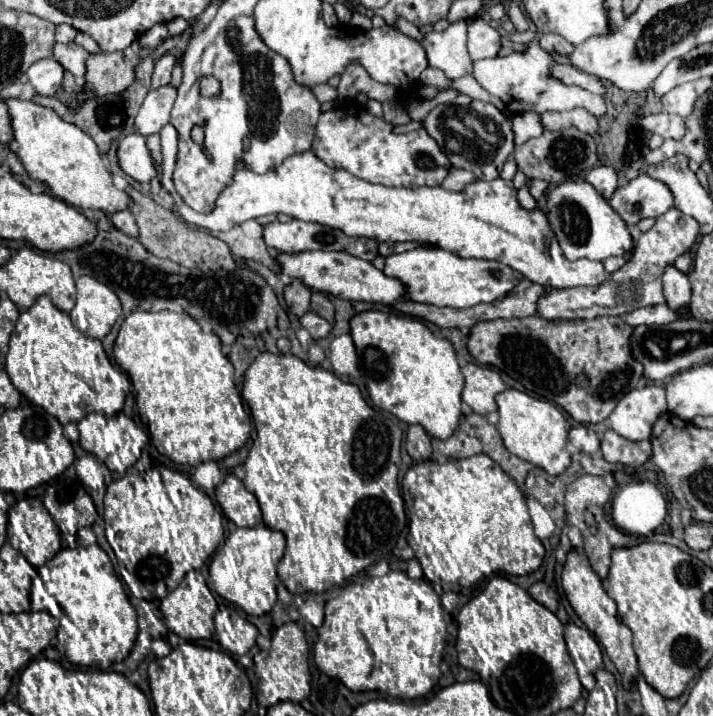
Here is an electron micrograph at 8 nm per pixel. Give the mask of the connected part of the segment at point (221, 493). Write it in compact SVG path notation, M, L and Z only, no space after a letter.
M229 474L217 488L215 498L223 508L223 514L237 526L257 526L261 524L261 508L257 498L243 486L239 478Z

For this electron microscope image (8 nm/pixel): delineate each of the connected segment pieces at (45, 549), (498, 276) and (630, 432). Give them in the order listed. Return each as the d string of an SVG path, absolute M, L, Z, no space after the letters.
M24 498L9 508L7 539L35 568L49 562L61 548L59 528L53 524L53 518L49 512L45 512L45 506L39 498Z
M417 246L403 254L391 254L387 256L383 272L401 280L407 286L409 300L451 308L469 308L473 304L499 300L501 296L505 296L505 292L511 292L513 286L523 280L521 272L511 270L501 262L475 258L465 260L437 246Z
M647 384L625 394L607 422L619 436L639 442L651 436L651 428L663 412L667 412L665 388L659 384Z

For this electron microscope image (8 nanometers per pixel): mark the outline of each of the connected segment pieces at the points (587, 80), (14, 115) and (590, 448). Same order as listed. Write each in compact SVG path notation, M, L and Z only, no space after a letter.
M559 62L559 64L555 64L551 68L551 74L555 78L563 80L565 84L577 84L577 86L593 92L593 94L599 94L599 96L605 96L605 92L607 92L605 84L599 78L595 78L595 76L591 76L591 74L579 70L579 68L575 68L573 64L561 64Z
M9 98L7 108L11 116L13 136L19 144L17 156L23 162L29 178L45 182L57 198L75 208L109 212L129 208L129 196L113 186L111 174L103 164L97 144L93 144L93 140L85 132L81 132L81 128L61 120L61 116L53 112L53 108L45 108L29 100Z
M573 426L569 430L569 440L581 452L595 452L595 450L599 450L597 434L591 428L587 428L587 426Z

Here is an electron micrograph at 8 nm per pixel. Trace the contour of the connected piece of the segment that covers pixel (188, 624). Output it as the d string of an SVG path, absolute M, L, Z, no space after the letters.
M199 570L189 572L171 594L161 598L159 610L163 614L165 626L181 638L201 640L201 638L209 638L215 632L213 614L217 612L217 602L215 602L215 596L211 594L211 590L207 588L207 582Z

